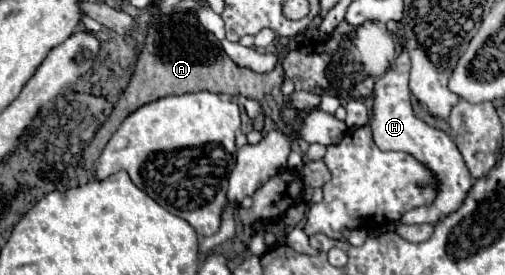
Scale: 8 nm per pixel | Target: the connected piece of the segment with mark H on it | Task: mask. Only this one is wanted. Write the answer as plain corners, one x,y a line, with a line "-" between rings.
398,28
398,40
400,40
402,52
396,58
396,62
386,70
386,74
382,74
376,82
374,114
368,124
372,126
374,142
378,144
380,150
398,150
398,152
412,154
418,162
422,162
422,166
430,168
430,172
434,172
434,176
438,176
438,196
436,196
434,204
426,204
422,208
412,210
408,216
402,216
400,220
388,224
386,230
396,230
398,224
424,224
424,222
436,224
442,216
448,216
450,212
456,212
460,208
470,186
474,184
474,178
470,176
470,172
462,160
462,154
458,152
458,148
450,140
450,136
438,128
428,126
424,120
418,120
414,116
412,104
410,104
410,88
408,88
410,56
408,56
408,46
406,46
402,28

